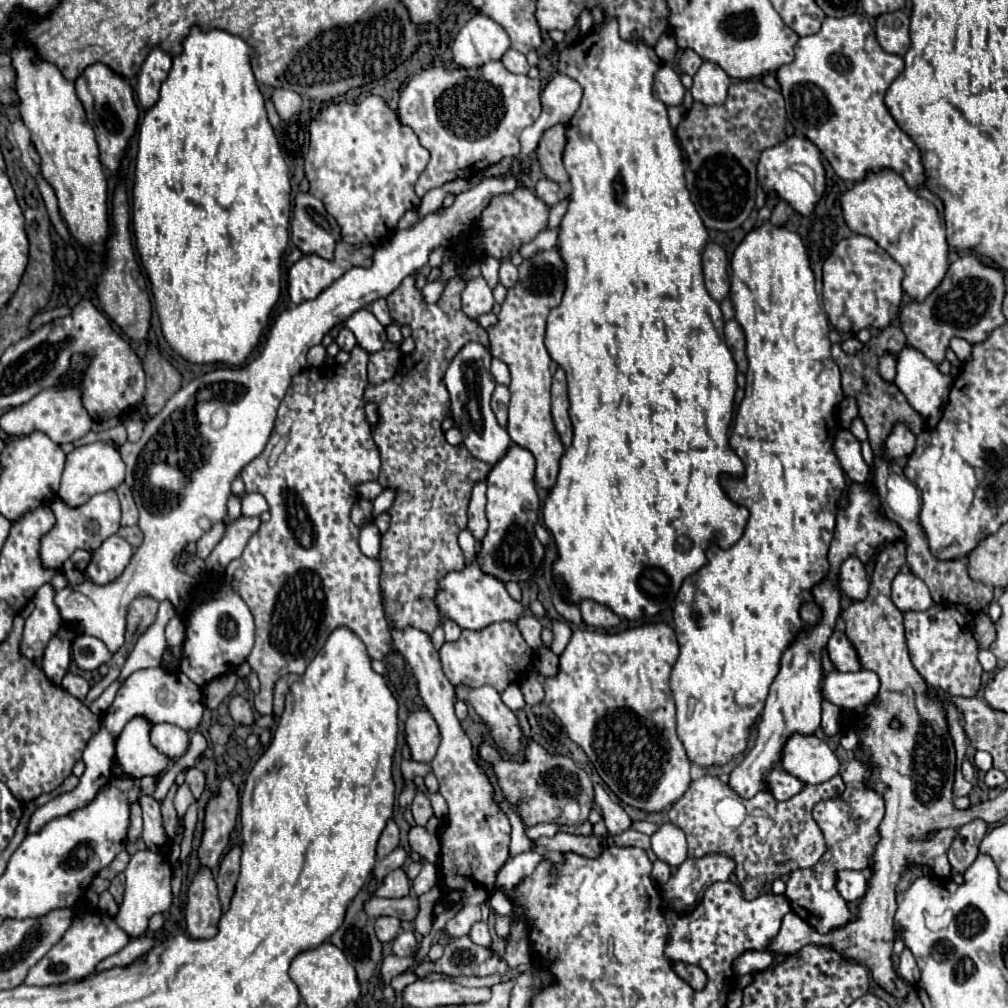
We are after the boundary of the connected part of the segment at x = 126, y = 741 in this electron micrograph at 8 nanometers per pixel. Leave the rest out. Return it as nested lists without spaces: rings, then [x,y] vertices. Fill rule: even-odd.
[[[142,716],[130,720],[116,742],[116,760],[122,764],[126,772],[142,772],[142,774],[158,774],[164,772],[170,764],[166,756],[162,756],[150,744],[150,722],[142,720]]]

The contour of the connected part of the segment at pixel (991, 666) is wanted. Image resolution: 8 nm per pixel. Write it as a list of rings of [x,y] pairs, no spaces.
[[[980,650],[980,654],[978,654],[978,660],[980,660],[980,664],[982,664],[982,668],[984,668],[986,672],[992,672],[992,670],[996,670],[996,664],[998,664],[998,660],[996,660],[996,656],[994,656],[990,650]]]

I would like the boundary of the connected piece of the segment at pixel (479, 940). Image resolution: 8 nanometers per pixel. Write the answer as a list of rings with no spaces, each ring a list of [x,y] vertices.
[[[484,920],[480,922],[474,922],[474,926],[470,928],[470,940],[474,944],[480,944],[480,946],[490,946],[490,932],[488,932],[488,924]]]

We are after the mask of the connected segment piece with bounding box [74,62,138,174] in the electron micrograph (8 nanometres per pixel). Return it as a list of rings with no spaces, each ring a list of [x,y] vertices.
[[[102,62],[90,64],[78,78],[76,78],[76,94],[80,102],[84,104],[86,118],[92,124],[96,132],[96,142],[100,148],[100,162],[110,168],[114,174],[118,174],[120,160],[124,156],[124,150],[134,136],[136,122],[138,122],[138,108],[134,102],[132,88],[126,78],[116,74],[112,68],[108,68]]]

